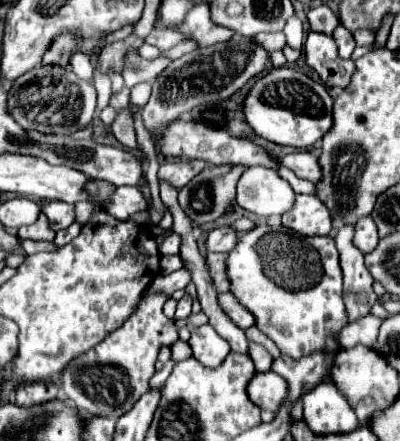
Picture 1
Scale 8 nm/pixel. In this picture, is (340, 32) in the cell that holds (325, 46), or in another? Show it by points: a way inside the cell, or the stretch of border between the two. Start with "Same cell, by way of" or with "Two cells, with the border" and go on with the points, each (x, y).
Two cells, with the border (331, 36), (335, 40), (336, 46), (338, 47), (338, 54), (343, 59), (346, 60), (351, 58)

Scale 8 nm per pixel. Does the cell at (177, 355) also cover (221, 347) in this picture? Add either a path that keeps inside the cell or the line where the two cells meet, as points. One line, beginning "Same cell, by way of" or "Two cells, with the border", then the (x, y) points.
Two cells, with the border (188, 342), (192, 349), (192, 358)

